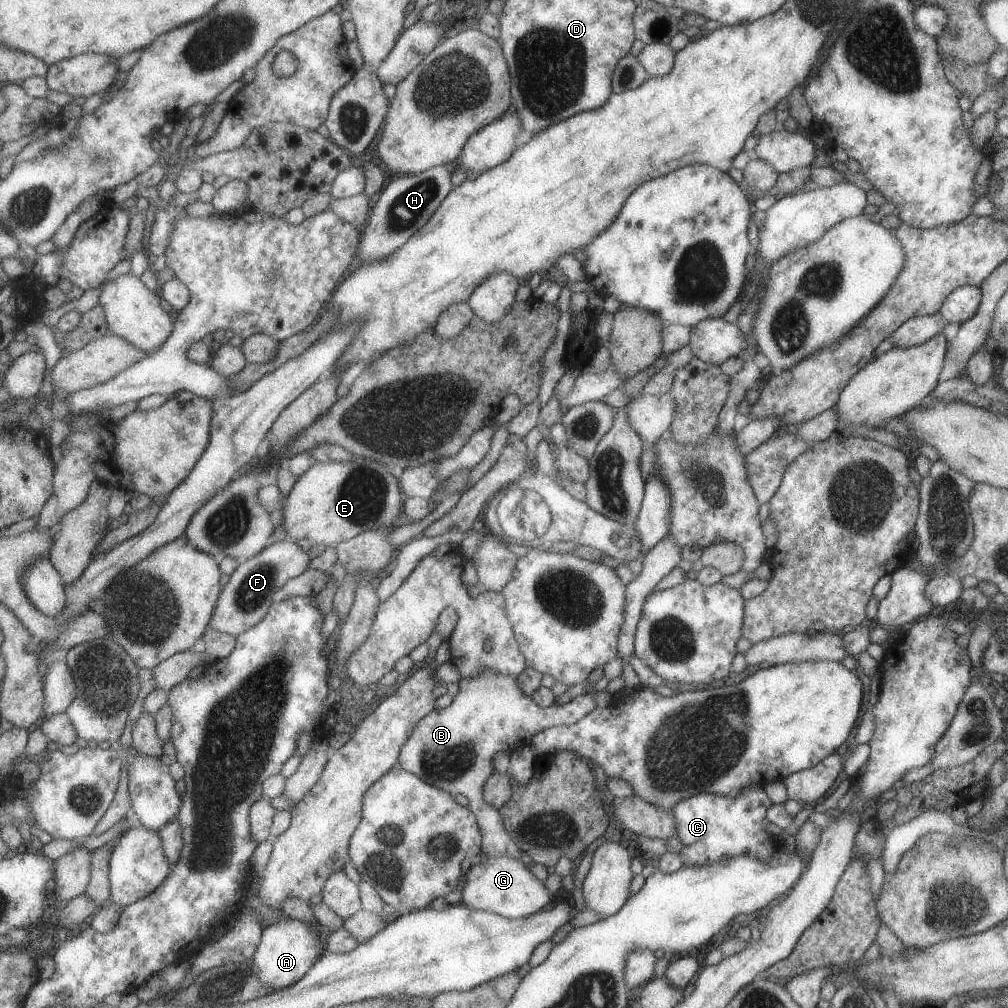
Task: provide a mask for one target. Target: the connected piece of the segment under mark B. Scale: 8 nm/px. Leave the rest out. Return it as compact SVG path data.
M489 668L475 678L462 678L459 684L461 692L447 708L435 710L419 722L402 750L399 766L451 795L466 797L466 807L475 814L483 836L481 853L486 858L521 860L523 851L505 828L500 810L489 805L485 797L487 780L496 772L495 754L515 746L530 746L539 732L549 728L581 722L591 714L593 694L577 696L563 706L543 708L521 688L517 677L497 674Z

